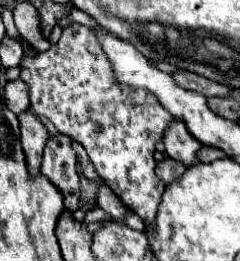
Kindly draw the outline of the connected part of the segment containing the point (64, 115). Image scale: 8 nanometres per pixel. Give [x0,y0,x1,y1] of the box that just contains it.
[19,22,173,226]

